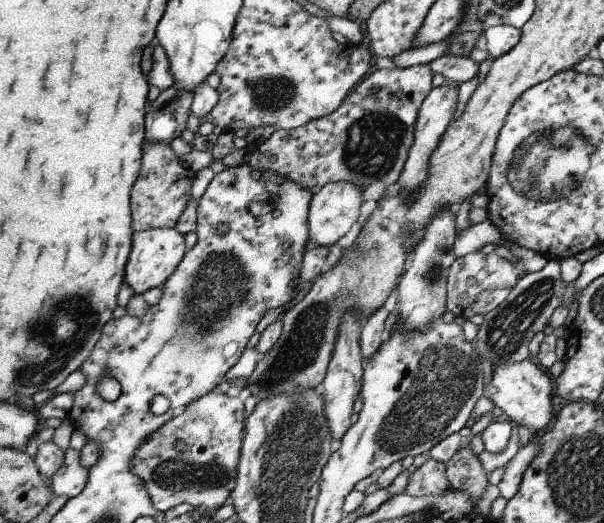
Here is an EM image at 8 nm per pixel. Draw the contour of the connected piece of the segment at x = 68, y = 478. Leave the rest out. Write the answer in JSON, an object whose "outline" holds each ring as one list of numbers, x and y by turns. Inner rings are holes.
{"outline":[[69,447,67,460,51,480,52,492,55,496,68,496,72,499,87,487,88,469,80,464,80,452]]}

